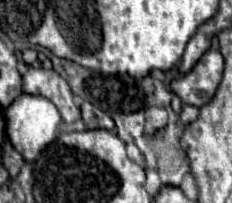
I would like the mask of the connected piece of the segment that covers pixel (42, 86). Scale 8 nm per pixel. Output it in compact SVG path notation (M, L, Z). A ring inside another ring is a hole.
M28 67L28 71L22 75L22 79L24 79L24 93L42 95L42 97L50 99L58 107L60 117L66 123L74 123L74 121L82 119L80 109L74 103L72 91L68 91L68 83L58 73Z

